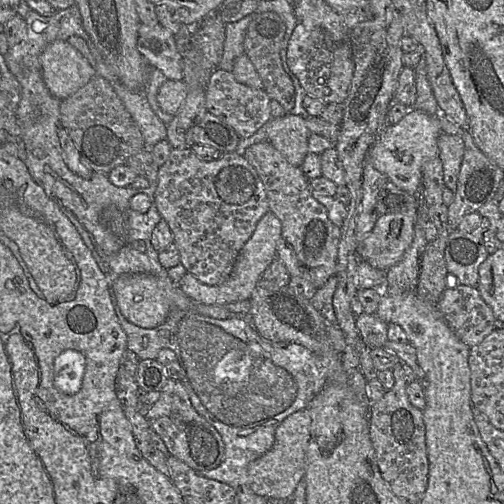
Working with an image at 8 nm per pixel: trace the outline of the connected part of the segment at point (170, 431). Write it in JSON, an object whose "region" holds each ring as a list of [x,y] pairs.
{"region":[[[169,378],[160,391],[159,399],[145,415],[152,428],[163,440],[169,453],[195,471],[211,470],[224,458],[225,447],[218,431],[192,407],[189,394],[181,381]]]}

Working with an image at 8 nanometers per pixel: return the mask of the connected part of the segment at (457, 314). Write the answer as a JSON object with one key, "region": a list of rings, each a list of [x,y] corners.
{"region":[[[457,284],[448,287],[436,304],[436,309],[455,335],[470,348],[480,344],[495,329],[493,310],[483,300],[478,288]]]}

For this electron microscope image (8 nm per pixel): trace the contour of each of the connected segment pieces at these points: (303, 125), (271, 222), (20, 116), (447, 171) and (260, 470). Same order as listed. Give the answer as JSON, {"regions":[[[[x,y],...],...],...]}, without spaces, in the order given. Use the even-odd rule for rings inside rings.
{"regions":[[[[287,113],[272,118],[269,125],[269,141],[287,159],[300,167],[308,153],[308,139],[312,134],[327,138],[336,144],[340,126],[333,125],[320,117],[303,118]]],[[[269,210],[257,223],[253,234],[239,252],[231,274],[223,283],[207,285],[187,271],[179,282],[180,288],[194,301],[208,305],[224,306],[227,303],[250,299],[266,267],[277,257],[281,233],[281,221]]],[[[32,24],[26,25],[26,30],[25,38],[20,43],[10,47],[3,56],[9,71],[21,86],[21,99],[15,117],[18,119],[21,138],[26,149],[24,163],[33,180],[43,188],[47,196],[54,202],[60,200],[60,192],[63,191],[74,193],[74,196],[65,197],[65,200],[91,200],[89,196],[96,196],[92,198],[92,201],[97,202],[97,206],[111,205],[111,200],[130,200],[130,206],[133,210],[140,213],[146,212],[150,207],[149,197],[143,193],[133,195],[133,190],[138,188],[116,186],[106,174],[101,172],[93,172],[89,178],[83,178],[67,167],[58,137],[60,125],[58,102],[52,98],[47,89],[39,66],[39,54],[41,55],[43,52],[45,40],[40,39],[40,35],[37,35],[38,33],[33,30]]],[[[442,132],[438,138],[438,149],[439,157],[443,165],[444,185],[455,193],[465,150],[462,137]]],[[[308,409],[286,417],[275,431],[273,446],[248,465],[248,485],[257,495],[274,501],[289,500],[305,472],[306,449],[310,440],[311,417]]]]}

